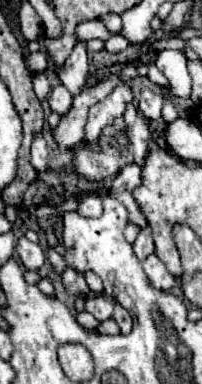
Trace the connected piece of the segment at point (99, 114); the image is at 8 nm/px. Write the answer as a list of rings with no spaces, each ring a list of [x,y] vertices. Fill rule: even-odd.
[[[120,82],[104,100],[96,102],[94,106],[90,106],[88,110],[88,122],[86,122],[86,138],[84,142],[92,148],[92,150],[100,150],[100,134],[106,126],[110,126],[116,118],[120,118],[126,108],[132,104],[134,96],[132,90],[126,82]]]

